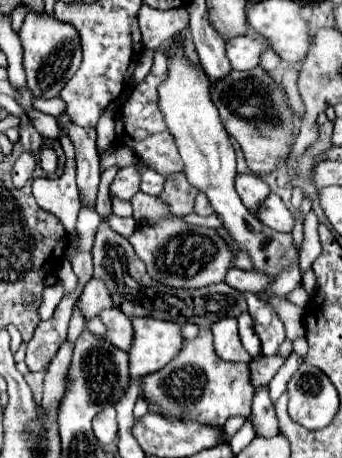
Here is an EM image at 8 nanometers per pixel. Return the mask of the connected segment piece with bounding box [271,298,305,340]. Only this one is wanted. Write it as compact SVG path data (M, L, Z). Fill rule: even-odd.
M271 298L271 306L277 308L283 324L285 324L285 330L287 330L287 338L289 340L297 340L297 338L303 338L305 336L303 308L293 306L285 298Z

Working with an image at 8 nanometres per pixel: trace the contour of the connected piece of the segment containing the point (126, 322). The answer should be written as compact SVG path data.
M109 308L99 314L101 322L107 328L107 338L113 346L119 350L129 350L129 344L133 340L133 326L131 320L117 308Z

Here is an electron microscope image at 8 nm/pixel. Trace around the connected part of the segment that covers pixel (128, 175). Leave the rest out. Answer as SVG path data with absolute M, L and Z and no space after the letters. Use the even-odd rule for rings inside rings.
M141 162L129 168L121 168L117 172L117 176L113 178L111 186L109 186L109 196L111 198L119 198L119 200L131 200L135 196L135 192L139 192L139 166L143 166Z

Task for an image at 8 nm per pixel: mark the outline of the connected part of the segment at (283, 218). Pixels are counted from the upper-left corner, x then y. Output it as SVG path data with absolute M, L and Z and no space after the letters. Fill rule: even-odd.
M269 194L263 204L257 208L257 220L261 220L265 226L277 230L277 232L291 232L293 230L293 216L283 204L283 200L277 194Z

